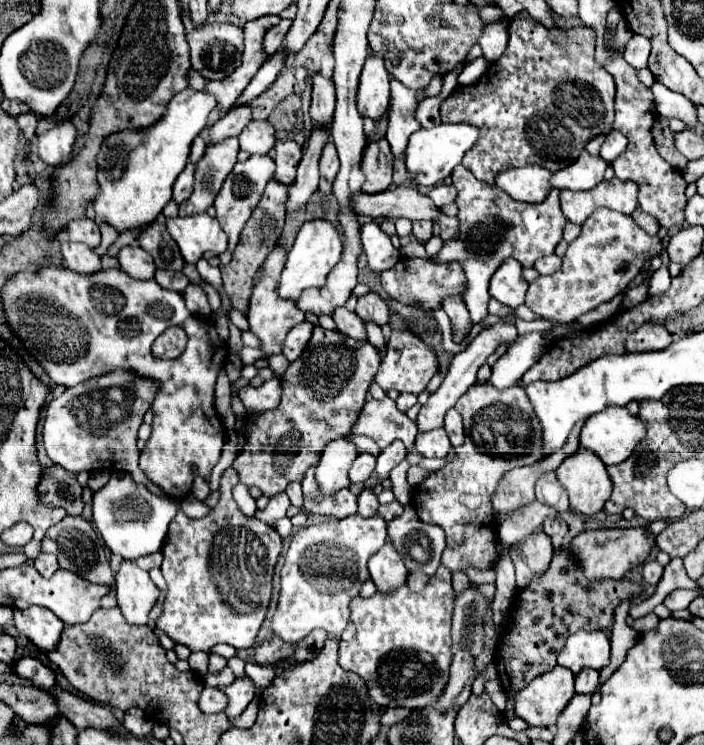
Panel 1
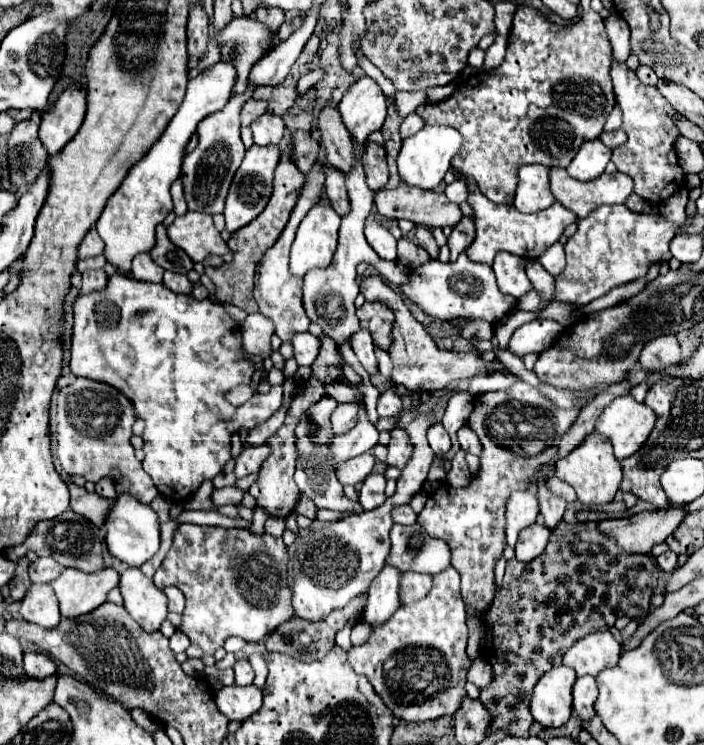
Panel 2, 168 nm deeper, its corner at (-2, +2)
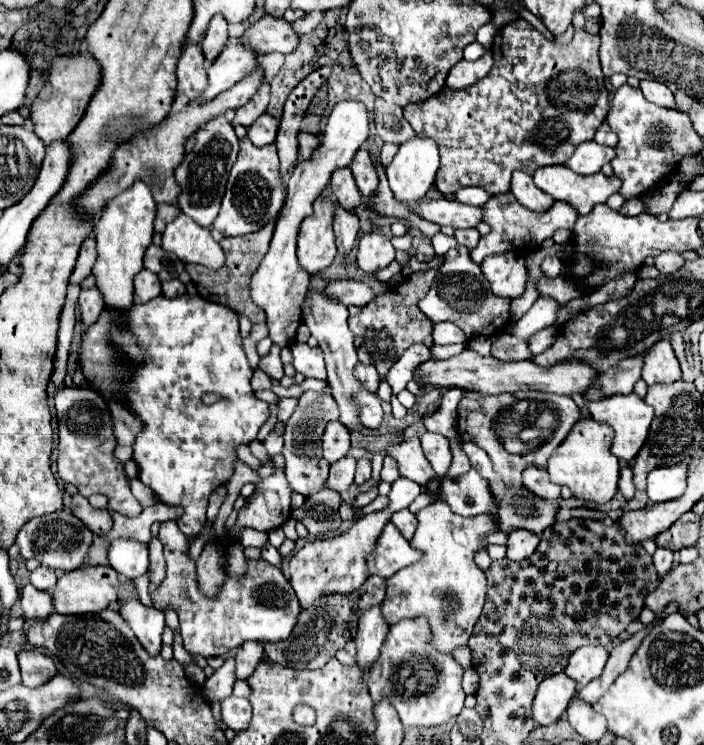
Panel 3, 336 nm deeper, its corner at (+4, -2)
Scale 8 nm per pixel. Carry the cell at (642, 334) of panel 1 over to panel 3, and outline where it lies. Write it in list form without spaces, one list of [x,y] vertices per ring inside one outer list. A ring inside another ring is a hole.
[[[660,340],[656,342],[656,346],[652,346],[644,358],[644,370],[642,370],[642,378],[646,380],[646,384],[672,384],[676,380],[680,380],[680,364],[674,356],[674,350],[670,346],[668,340]]]

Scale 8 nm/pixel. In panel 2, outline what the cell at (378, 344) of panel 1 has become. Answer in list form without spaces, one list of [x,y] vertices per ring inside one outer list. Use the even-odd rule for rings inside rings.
[[[376,348],[374,352],[376,352],[376,358],[378,358],[378,370],[380,370],[380,374],[382,374],[382,376],[384,376],[388,382],[392,382],[392,380],[390,380],[392,362],[390,362],[388,352],[386,352],[386,350],[382,350],[382,348]]]

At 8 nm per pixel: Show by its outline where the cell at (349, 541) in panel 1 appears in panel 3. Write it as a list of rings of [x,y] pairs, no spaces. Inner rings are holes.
[[[398,478],[392,484],[392,492],[388,494],[390,506],[380,512],[366,514],[364,518],[356,520],[352,528],[332,540],[314,540],[304,544],[292,558],[290,558],[290,586],[294,588],[302,608],[308,608],[316,598],[324,594],[334,594],[334,592],[352,592],[362,586],[362,582],[368,578],[368,566],[366,566],[366,556],[374,550],[376,538],[380,536],[384,524],[390,520],[390,516],[402,508],[408,508],[410,502],[422,492],[422,486],[408,478]]]

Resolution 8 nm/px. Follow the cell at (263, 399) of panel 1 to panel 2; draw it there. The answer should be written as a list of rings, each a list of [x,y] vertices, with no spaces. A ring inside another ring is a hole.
[[[112,274],[108,278],[108,284],[106,284],[106,290],[98,290],[94,294],[78,294],[74,304],[72,304],[72,310],[74,310],[74,330],[72,330],[72,344],[70,344],[70,370],[74,376],[82,376],[82,378],[90,378],[90,380],[100,380],[100,382],[106,382],[110,386],[116,386],[118,390],[122,390],[122,394],[126,392],[126,396],[132,400],[134,404],[134,410],[136,410],[136,416],[146,420],[146,428],[144,428],[144,452],[146,452],[146,458],[142,462],[144,470],[152,476],[158,492],[172,500],[172,502],[184,502],[186,498],[190,498],[198,486],[204,482],[204,480],[212,480],[216,474],[220,474],[222,466],[230,460],[230,436],[234,430],[242,430],[242,428],[254,428],[258,426],[260,422],[268,420],[274,412],[278,412],[283,402],[283,385],[272,386],[271,391],[267,395],[256,393],[242,406],[232,406],[228,400],[226,400],[226,394],[238,386],[238,384],[250,384],[250,378],[252,378],[252,370],[254,370],[254,364],[250,364],[246,358],[244,358],[244,352],[242,352],[242,338],[232,334],[238,324],[230,320],[230,316],[224,312],[224,308],[220,304],[212,304],[208,298],[198,302],[194,300],[192,296],[186,296],[186,294],[174,294],[172,290],[166,290],[164,284],[150,284],[150,282],[140,282],[140,280],[134,280],[130,276],[124,276],[124,274]]]

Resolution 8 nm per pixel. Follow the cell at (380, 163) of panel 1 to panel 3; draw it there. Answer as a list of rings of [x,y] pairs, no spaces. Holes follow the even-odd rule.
[[[360,148],[350,164],[350,170],[354,174],[354,180],[356,180],[356,186],[358,190],[362,192],[364,198],[370,198],[378,186],[378,174],[376,174],[376,168],[370,160],[370,154]]]

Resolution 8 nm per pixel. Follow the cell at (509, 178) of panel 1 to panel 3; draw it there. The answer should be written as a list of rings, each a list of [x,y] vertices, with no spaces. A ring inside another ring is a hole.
[[[526,172],[512,174],[512,194],[522,206],[528,206],[532,212],[546,212],[554,204],[554,198],[542,192]]]

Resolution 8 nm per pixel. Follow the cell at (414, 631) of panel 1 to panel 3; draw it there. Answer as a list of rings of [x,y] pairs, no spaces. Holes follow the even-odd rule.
[[[414,618],[414,620],[400,620],[390,626],[388,638],[382,646],[378,662],[368,670],[368,690],[374,698],[374,702],[380,702],[382,698],[388,698],[394,702],[394,708],[402,720],[404,726],[420,726],[420,728],[430,728],[430,726],[442,726],[450,718],[456,718],[460,710],[464,708],[464,690],[460,686],[464,670],[456,664],[456,660],[450,654],[440,654],[428,644],[428,622],[424,618]]]

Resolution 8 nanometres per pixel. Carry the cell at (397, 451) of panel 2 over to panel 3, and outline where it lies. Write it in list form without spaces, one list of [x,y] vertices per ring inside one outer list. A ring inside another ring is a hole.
[[[416,436],[390,446],[388,454],[398,460],[400,474],[420,486],[428,486],[428,482],[432,482],[436,478],[436,472],[432,470],[432,466],[428,466],[428,460],[426,460],[420,440]]]

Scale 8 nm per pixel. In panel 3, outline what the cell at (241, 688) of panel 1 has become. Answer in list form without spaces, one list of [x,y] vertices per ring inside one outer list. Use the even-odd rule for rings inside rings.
[[[244,642],[236,652],[236,676],[240,680],[246,680],[256,670],[260,660],[264,660],[264,644]]]

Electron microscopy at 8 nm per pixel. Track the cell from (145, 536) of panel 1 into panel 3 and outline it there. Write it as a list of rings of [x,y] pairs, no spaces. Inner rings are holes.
[[[114,540],[110,544],[108,560],[118,574],[126,576],[126,580],[134,580],[148,570],[148,548],[132,540]]]

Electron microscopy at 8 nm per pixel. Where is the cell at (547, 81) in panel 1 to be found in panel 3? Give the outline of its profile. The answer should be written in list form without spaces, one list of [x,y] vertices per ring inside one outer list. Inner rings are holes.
[[[518,18],[502,26],[494,36],[490,48],[494,66],[488,76],[468,88],[444,88],[430,100],[408,104],[404,108],[404,118],[410,122],[414,132],[438,142],[440,168],[434,182],[436,190],[442,196],[450,196],[464,186],[480,186],[494,196],[510,190],[514,170],[534,174],[540,166],[566,164],[580,142],[594,138],[596,128],[604,122],[610,110],[608,88],[604,86],[604,74],[598,60],[598,46],[600,38],[586,30],[576,30],[570,44],[550,42],[532,24]]]

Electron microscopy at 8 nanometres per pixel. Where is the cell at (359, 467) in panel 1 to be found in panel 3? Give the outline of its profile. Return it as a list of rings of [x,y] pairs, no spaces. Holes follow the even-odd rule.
[[[344,456],[342,460],[330,466],[330,476],[324,486],[336,492],[348,490],[354,482],[354,470],[356,470],[356,460],[352,456]]]

